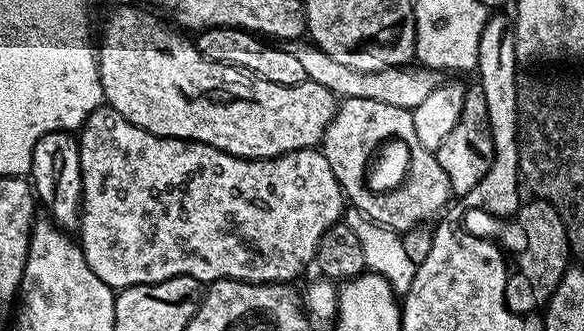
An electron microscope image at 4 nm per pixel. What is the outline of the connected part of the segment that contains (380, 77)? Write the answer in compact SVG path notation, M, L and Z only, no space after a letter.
M298 44L293 47L296 60L304 67L307 79L316 84L324 84L328 92L341 100L355 98L356 100L380 100L380 104L396 104L396 108L404 108L413 111L416 104L421 102L440 85L440 74L437 70L421 64L408 66L393 66L380 72L360 72L356 68L348 68L348 64L340 64L332 60L328 52L324 52L319 46L313 44Z

